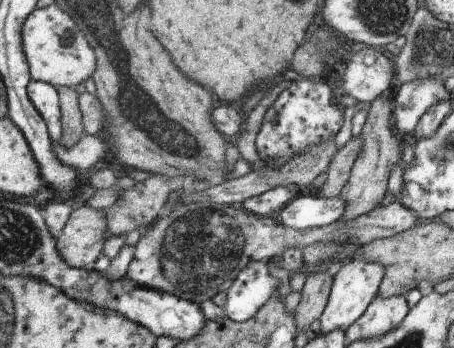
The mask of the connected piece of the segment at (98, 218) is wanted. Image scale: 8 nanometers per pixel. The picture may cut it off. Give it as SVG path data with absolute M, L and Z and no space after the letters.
M88 204L76 210L64 232L58 236L66 262L70 262L74 268L94 266L102 256L108 230L110 218L106 210L96 210Z

